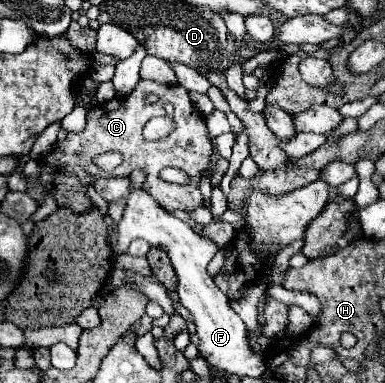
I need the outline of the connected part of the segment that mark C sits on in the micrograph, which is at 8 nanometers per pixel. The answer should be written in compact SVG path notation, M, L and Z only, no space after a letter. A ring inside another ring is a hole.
M140 80L136 88L122 98L114 98L104 104L94 104L86 114L86 128L82 132L70 132L66 140L56 142L54 148L38 160L40 172L36 178L28 178L28 194L42 204L42 194L54 196L58 208L70 208L74 214L84 214L92 208L98 208L92 198L86 194L86 188L92 186L94 178L104 178L102 170L92 162L94 156L104 152L120 152L124 156L122 164L108 172L112 178L128 178L134 168L140 168L146 174L144 190L164 208L164 210L194 210L202 206L202 194L198 190L198 178L206 168L210 168L210 156L212 156L212 142L206 138L206 124L202 114L194 108L188 90L182 86L164 86L154 80ZM148 92L158 92L160 102L146 104L144 96ZM170 102L174 106L174 120L176 130L158 142L148 142L142 136L144 124L154 116L164 116L164 104ZM162 168L180 168L188 174L188 184L170 184L164 182L158 174Z

